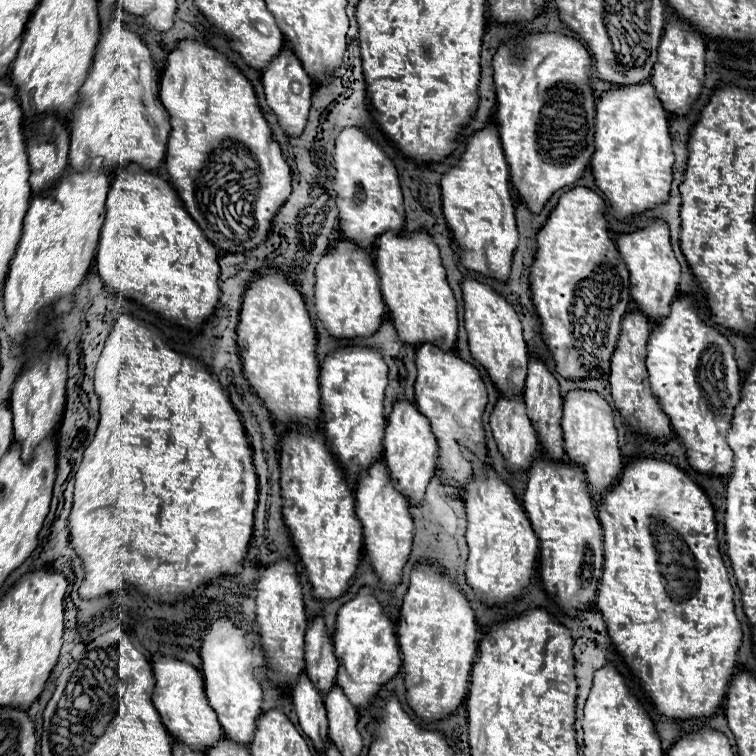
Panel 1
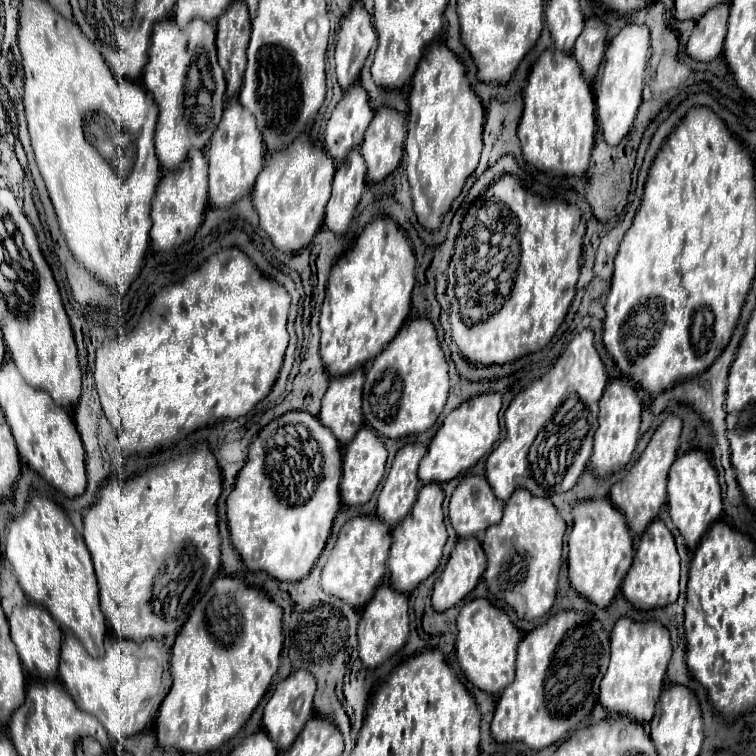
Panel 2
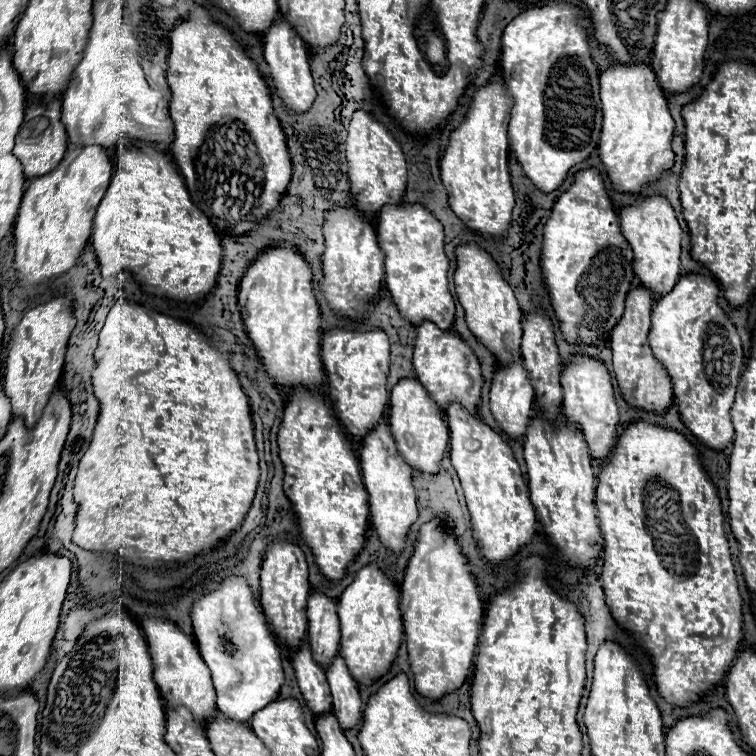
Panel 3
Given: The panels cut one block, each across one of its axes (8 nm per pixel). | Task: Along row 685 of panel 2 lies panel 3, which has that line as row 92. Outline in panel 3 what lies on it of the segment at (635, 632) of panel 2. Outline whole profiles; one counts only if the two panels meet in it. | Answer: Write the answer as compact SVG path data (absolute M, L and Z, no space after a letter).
M610 62L600 74L600 98L604 112L598 144L600 160L618 192L638 194L642 184L656 180L674 164L674 152L670 148L674 120L666 104L666 94L648 64Z

